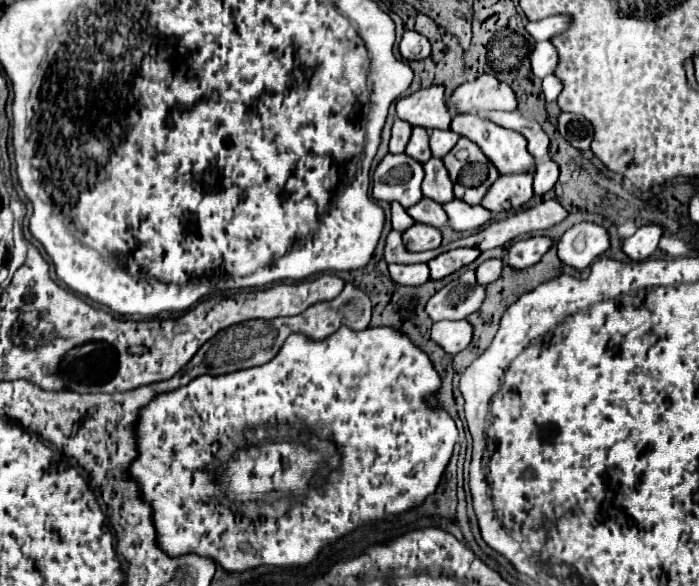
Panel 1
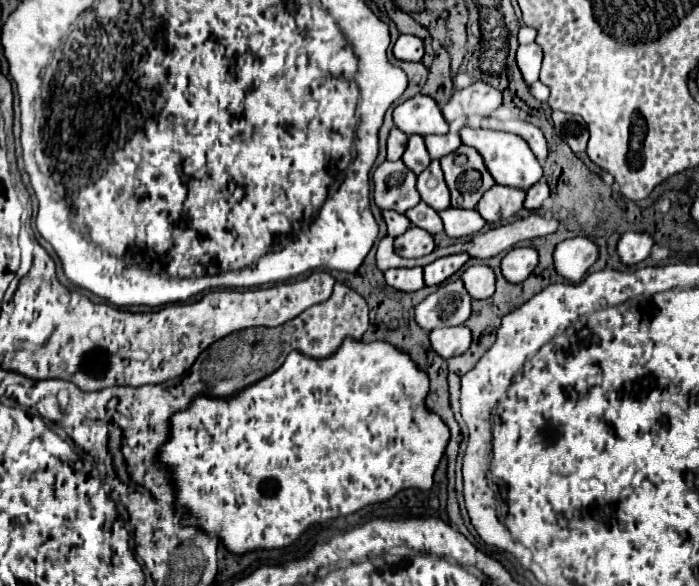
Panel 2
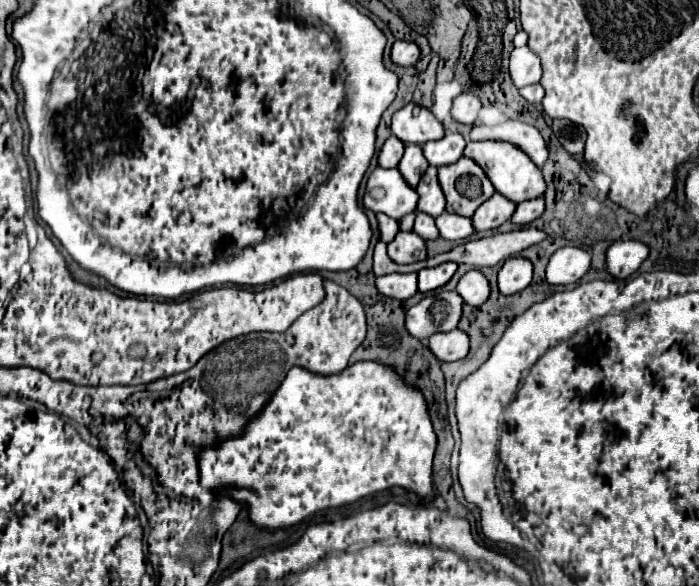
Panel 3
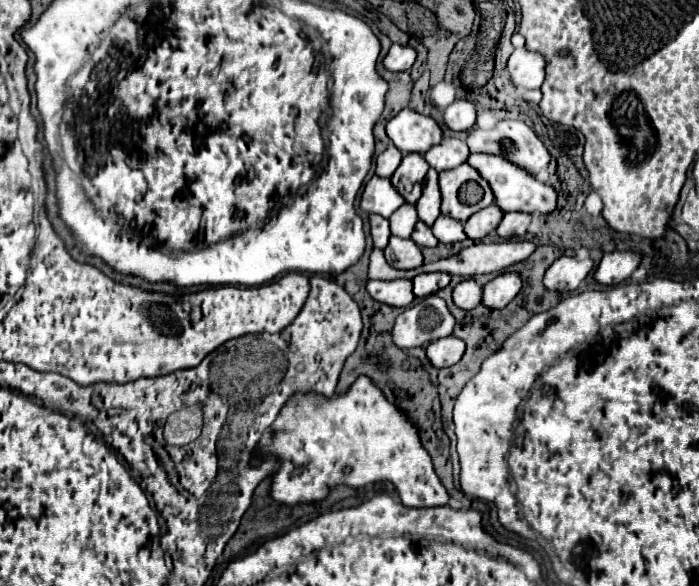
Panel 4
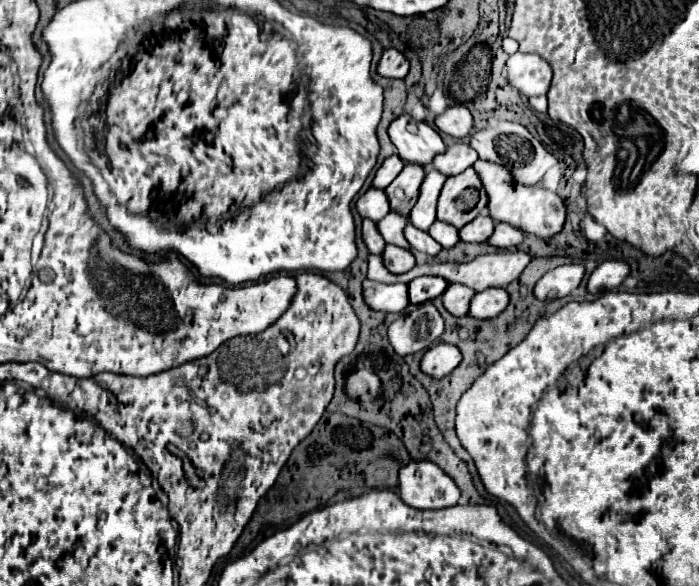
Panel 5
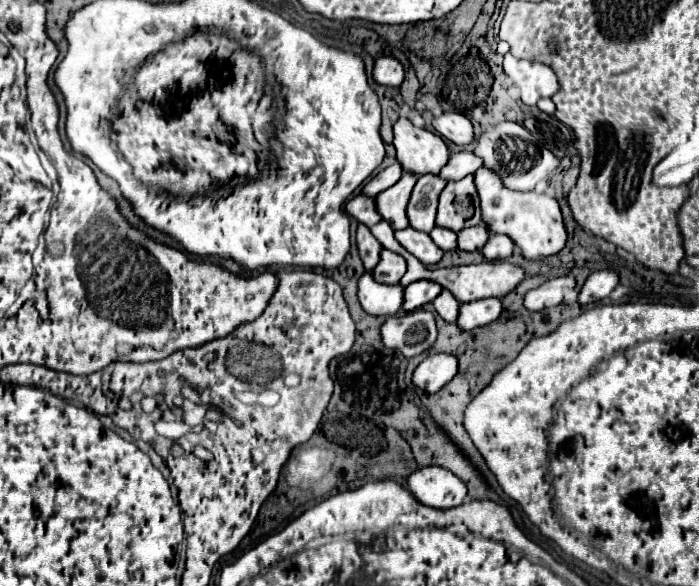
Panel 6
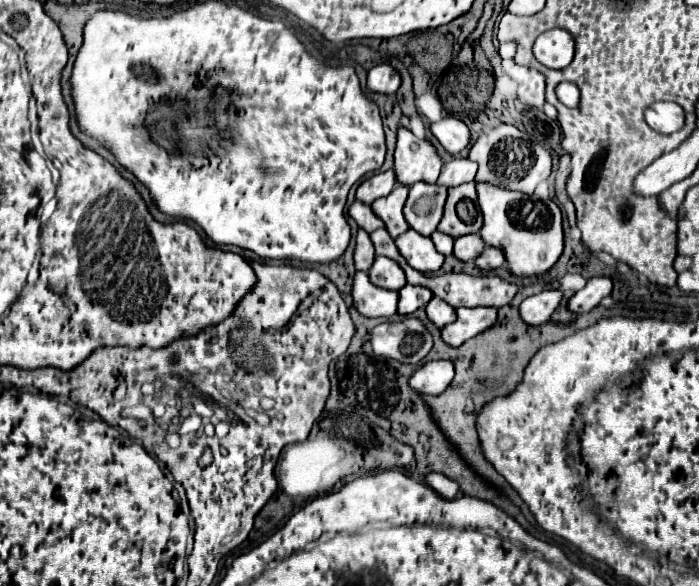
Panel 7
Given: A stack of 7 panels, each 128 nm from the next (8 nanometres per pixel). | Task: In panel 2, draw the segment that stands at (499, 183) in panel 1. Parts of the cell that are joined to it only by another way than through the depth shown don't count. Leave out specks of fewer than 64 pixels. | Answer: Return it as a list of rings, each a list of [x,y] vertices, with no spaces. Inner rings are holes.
[[[494,184],[478,202],[478,212],[486,218],[486,222],[498,222],[508,220],[518,214],[518,210],[524,206],[526,192],[512,186]]]

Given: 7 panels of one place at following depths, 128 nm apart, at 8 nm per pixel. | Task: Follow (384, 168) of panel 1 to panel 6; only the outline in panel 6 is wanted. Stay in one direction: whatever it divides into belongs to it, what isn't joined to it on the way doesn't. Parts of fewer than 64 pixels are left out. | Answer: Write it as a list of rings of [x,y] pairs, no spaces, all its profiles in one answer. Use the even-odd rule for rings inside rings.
[[[358,194],[356,198],[352,198],[348,204],[346,204],[346,212],[352,214],[358,222],[366,224],[368,228],[372,228],[374,224],[378,224],[382,220],[378,208],[376,208],[376,202],[374,198],[370,196],[364,196],[364,194]]]

